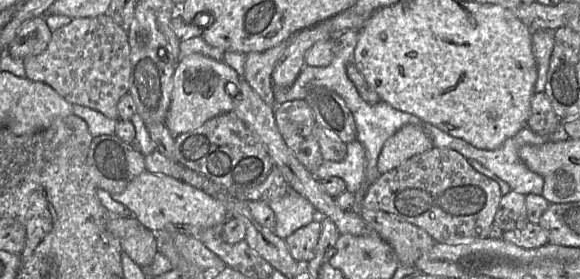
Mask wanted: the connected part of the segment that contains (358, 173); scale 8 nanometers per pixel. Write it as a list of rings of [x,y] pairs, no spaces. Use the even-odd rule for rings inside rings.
[[[357,139],[347,143],[346,148],[346,156],[343,160],[323,160],[315,173],[315,178],[321,180],[332,176],[341,177],[347,185],[347,190],[355,193],[364,183],[367,167],[366,152]]]

